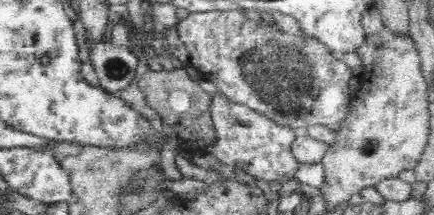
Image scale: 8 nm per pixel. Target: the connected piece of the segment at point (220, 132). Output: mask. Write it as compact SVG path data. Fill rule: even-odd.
M220 93L211 94L208 108L210 122L215 127L215 140L208 147L202 147L202 151L211 153L224 166L240 169L269 184L272 181L286 183L296 177L300 163L291 150L292 142L298 135L294 129L278 125L265 115L234 103Z

